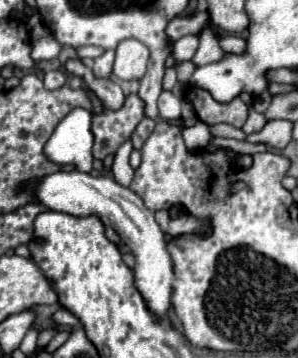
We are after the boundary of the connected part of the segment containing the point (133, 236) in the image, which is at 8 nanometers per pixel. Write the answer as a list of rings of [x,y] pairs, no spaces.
[[[57,170],[43,178],[31,178],[19,190],[27,190],[33,194],[37,202],[41,202],[47,210],[71,214],[71,216],[97,216],[105,226],[111,226],[121,240],[129,246],[131,254],[135,256],[133,278],[135,288],[143,296],[147,308],[159,320],[171,308],[171,294],[173,294],[173,260],[169,256],[167,244],[163,240],[163,230],[153,218],[153,212],[143,204],[143,200],[131,190],[117,184],[111,176],[91,176],[83,172],[65,172]]]

